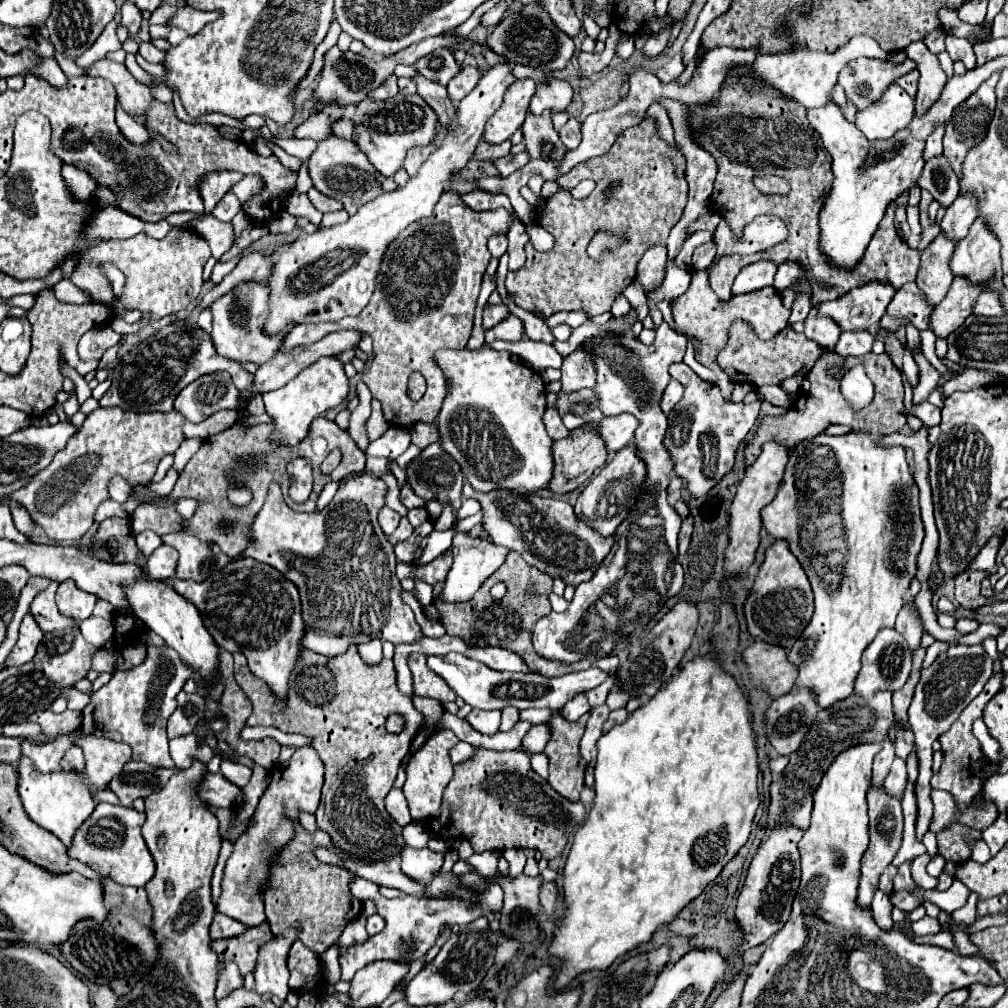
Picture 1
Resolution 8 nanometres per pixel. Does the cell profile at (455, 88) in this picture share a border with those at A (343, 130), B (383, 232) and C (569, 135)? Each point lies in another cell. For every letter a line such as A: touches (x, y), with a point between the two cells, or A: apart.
A: apart
B: touches (472, 88)
C: apart

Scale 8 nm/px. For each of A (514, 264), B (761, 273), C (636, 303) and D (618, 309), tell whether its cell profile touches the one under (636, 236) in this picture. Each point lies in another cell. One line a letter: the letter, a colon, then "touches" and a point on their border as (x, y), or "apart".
A: touches (525, 258)
B: apart
C: touches (627, 286)
D: touches (613, 301)

